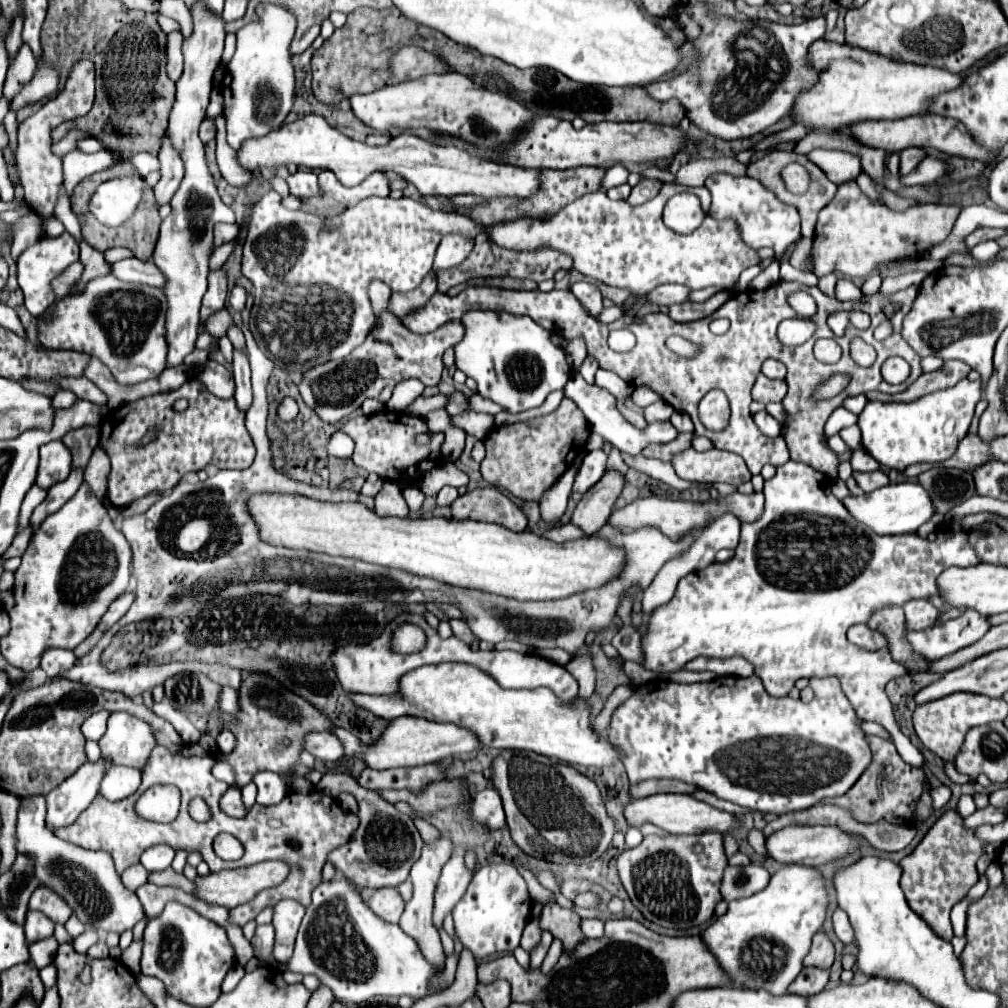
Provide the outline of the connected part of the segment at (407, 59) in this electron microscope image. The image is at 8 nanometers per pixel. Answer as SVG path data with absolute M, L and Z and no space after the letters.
M411 45L411 47L403 47L391 59L391 71L393 71L393 77L391 77L389 85L395 85L401 81L419 79L429 73L447 73L449 67L435 55L427 53L425 49Z

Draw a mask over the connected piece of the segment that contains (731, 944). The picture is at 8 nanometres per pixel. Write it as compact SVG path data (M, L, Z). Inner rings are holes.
M789 865L789 867L779 869L763 891L757 891L751 897L735 899L733 903L729 903L727 913L717 917L709 925L701 933L701 939L709 947L717 963L723 967L723 971L729 973L729 983L733 987L765 989L771 995L783 995L787 993L789 983L803 969L803 957L809 953L811 939L825 921L825 909L827 909L827 891L825 891L821 875L811 867Z

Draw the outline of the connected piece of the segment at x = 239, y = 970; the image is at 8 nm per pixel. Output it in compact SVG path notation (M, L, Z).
M235 965L229 973L227 973L227 977L223 979L223 985L221 985L221 991L223 993L227 993L227 991L231 991L231 989L235 989L235 985L243 979L243 975L245 975L245 969L241 967L241 965Z

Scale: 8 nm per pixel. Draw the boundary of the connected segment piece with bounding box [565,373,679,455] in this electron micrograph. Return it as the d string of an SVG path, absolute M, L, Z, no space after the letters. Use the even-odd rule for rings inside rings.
M575 373L569 383L565 385L565 395L569 399L573 399L577 403L577 407L583 411L583 415L589 419L591 423L591 431L593 433L599 433L601 437L605 437L613 447L617 447L619 451L625 451L625 453L641 453L647 445L651 443L671 443L673 439L677 439L679 431L671 425L671 421L657 421L657 423L649 423L645 429L637 429L633 427L629 421L625 421L625 417L619 413L617 405L615 405L615 397L607 391L607 389L601 389L597 385L589 385L585 383L585 379Z

